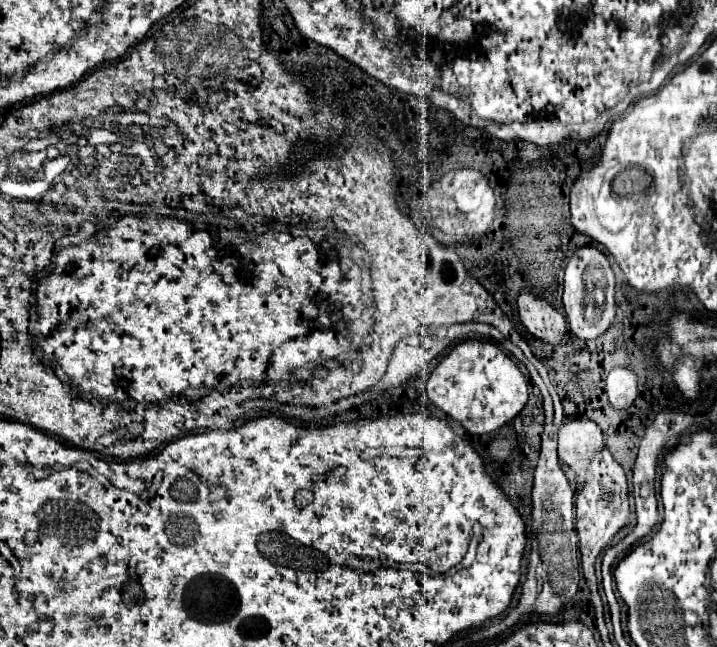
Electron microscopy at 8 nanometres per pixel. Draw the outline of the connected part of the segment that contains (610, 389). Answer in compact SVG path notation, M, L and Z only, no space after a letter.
M614 367L606 377L606 393L614 409L628 409L638 397L638 377L628 367Z

